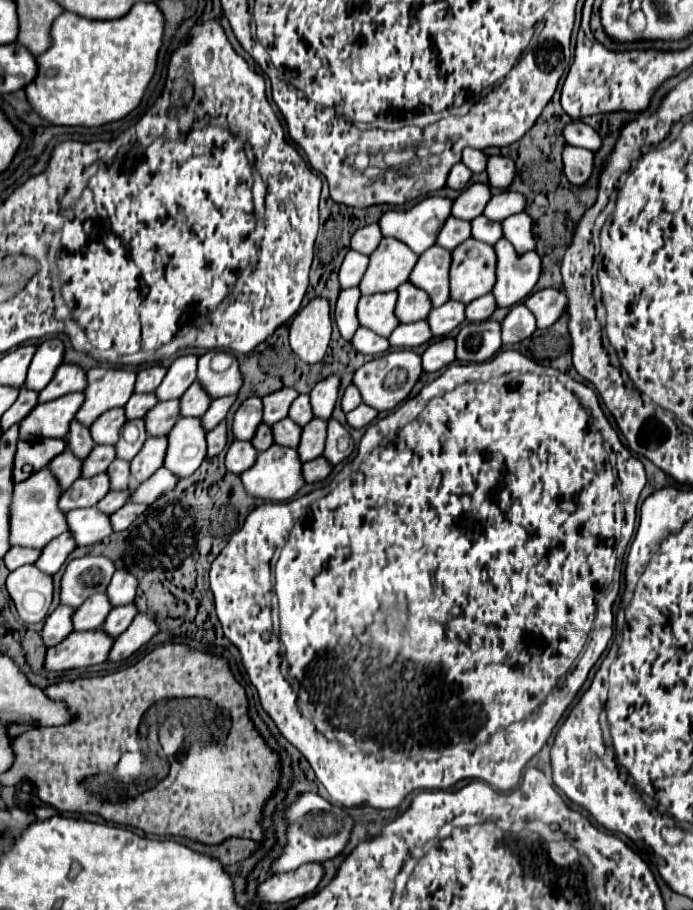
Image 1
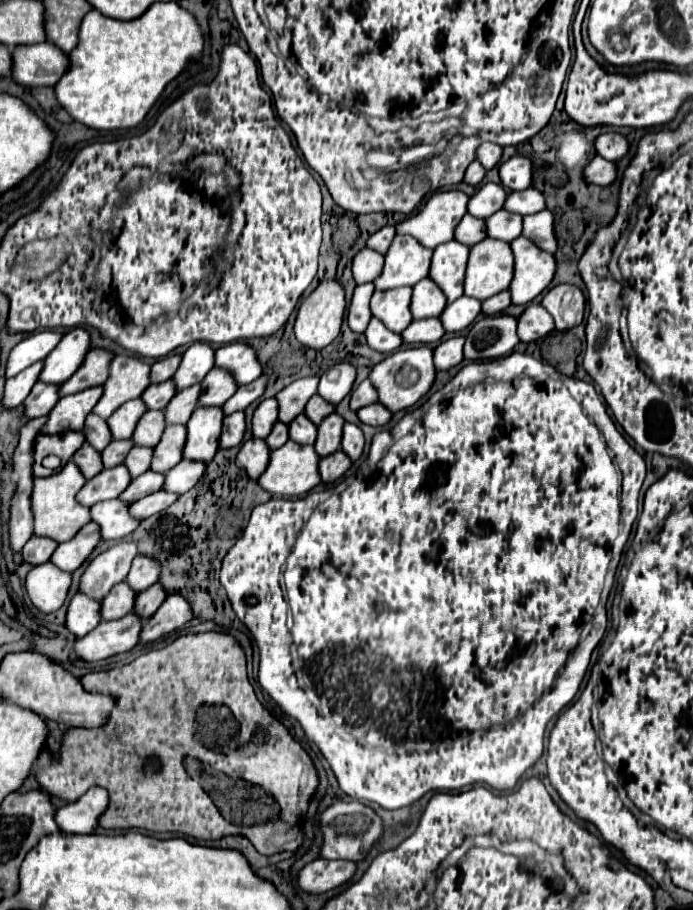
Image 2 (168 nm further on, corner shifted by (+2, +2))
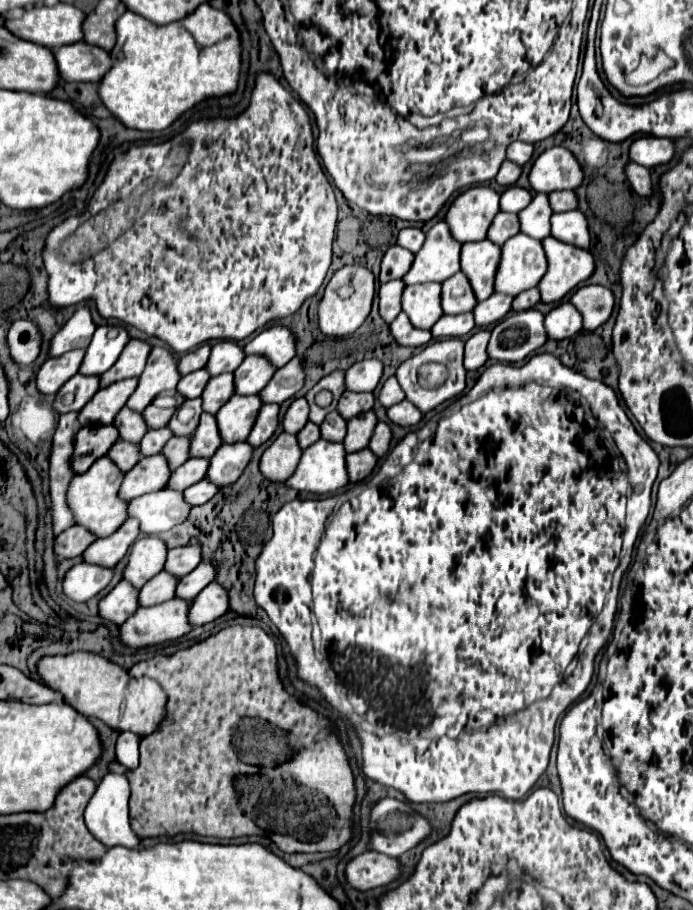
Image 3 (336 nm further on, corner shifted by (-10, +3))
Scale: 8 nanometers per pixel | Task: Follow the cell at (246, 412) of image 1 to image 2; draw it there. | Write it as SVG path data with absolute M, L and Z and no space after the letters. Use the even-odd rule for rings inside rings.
M264 399L256 407L256 411L252 415L252 435L264 439L270 433L276 419L278 419L278 403L276 403L276 399Z

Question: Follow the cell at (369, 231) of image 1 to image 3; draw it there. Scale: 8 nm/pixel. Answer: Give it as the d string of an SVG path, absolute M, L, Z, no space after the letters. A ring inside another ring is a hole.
M404 228L400 234L398 234L398 244L408 248L410 252L418 252L424 244L424 232L420 228Z

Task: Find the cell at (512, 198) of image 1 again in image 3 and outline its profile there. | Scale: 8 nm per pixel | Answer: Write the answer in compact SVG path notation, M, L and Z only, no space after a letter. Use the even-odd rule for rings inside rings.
M552 192L550 194L550 204L554 212L564 212L564 210L574 210L576 208L576 194L570 192Z

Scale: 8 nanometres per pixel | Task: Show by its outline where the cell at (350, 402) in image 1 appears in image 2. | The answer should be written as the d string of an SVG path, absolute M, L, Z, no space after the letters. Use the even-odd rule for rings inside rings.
M366 379L366 381L362 381L362 383L352 391L350 409L352 409L352 411L358 411L360 407L370 405L370 403L376 403L376 401L378 401L378 397L376 397L376 389L374 389L372 383Z

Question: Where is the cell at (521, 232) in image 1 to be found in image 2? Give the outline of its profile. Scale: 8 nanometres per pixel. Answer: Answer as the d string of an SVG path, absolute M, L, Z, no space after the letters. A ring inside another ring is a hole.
M540 211L532 215L524 215L524 229L522 237L528 237L536 247L554 253L556 251L556 237L554 237L554 225L552 225L552 213Z

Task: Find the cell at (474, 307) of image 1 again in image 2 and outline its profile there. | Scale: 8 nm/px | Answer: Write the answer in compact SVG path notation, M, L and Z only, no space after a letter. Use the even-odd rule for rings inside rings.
M500 291L498 295L492 295L490 299L482 301L482 313L484 315L496 315L496 313L504 311L508 305L510 305L510 293Z

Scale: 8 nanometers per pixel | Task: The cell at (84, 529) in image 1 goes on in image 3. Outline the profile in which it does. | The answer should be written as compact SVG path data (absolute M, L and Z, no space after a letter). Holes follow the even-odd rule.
M160 490L152 494L144 494L140 498L130 500L128 512L132 518L140 520L142 534L156 536L168 532L176 524L182 524L188 518L192 504L184 500L182 492L176 490Z

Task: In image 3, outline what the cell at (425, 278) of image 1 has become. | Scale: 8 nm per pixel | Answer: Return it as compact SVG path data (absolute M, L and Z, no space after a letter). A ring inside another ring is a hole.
M490 240L466 242L462 246L462 272L468 276L476 298L482 302L494 294L494 276L500 264L500 246Z

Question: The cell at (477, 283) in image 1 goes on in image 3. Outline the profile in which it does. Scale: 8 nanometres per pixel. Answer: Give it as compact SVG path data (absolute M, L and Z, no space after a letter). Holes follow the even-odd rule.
M516 234L502 246L502 260L496 274L496 292L518 296L538 286L540 276L548 270L548 260L540 240Z

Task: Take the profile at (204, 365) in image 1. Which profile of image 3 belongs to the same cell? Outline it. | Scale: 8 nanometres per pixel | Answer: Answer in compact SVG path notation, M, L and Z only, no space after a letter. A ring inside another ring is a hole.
M270 326L270 328L266 328L266 330L262 330L258 336L254 336L246 346L244 346L244 350L246 350L246 354L262 354L262 356L266 356L266 358L270 358L272 360L272 364L274 366L284 366L284 364L288 364L294 356L296 356L296 334L290 330L290 328L286 328L286 326Z

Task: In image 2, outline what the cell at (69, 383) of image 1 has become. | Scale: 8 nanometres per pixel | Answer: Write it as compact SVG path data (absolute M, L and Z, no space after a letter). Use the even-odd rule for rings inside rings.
M92 349L86 359L84 365L80 365L80 369L60 385L60 397L64 395L72 395L78 391L84 391L88 387L96 387L102 385L108 377L108 365L112 361L112 355L108 351L102 349Z

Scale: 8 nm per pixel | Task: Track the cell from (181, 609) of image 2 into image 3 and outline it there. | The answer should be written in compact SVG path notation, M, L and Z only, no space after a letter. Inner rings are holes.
M212 582L192 600L190 622L194 626L202 626L224 616L228 610L228 590L222 584Z

